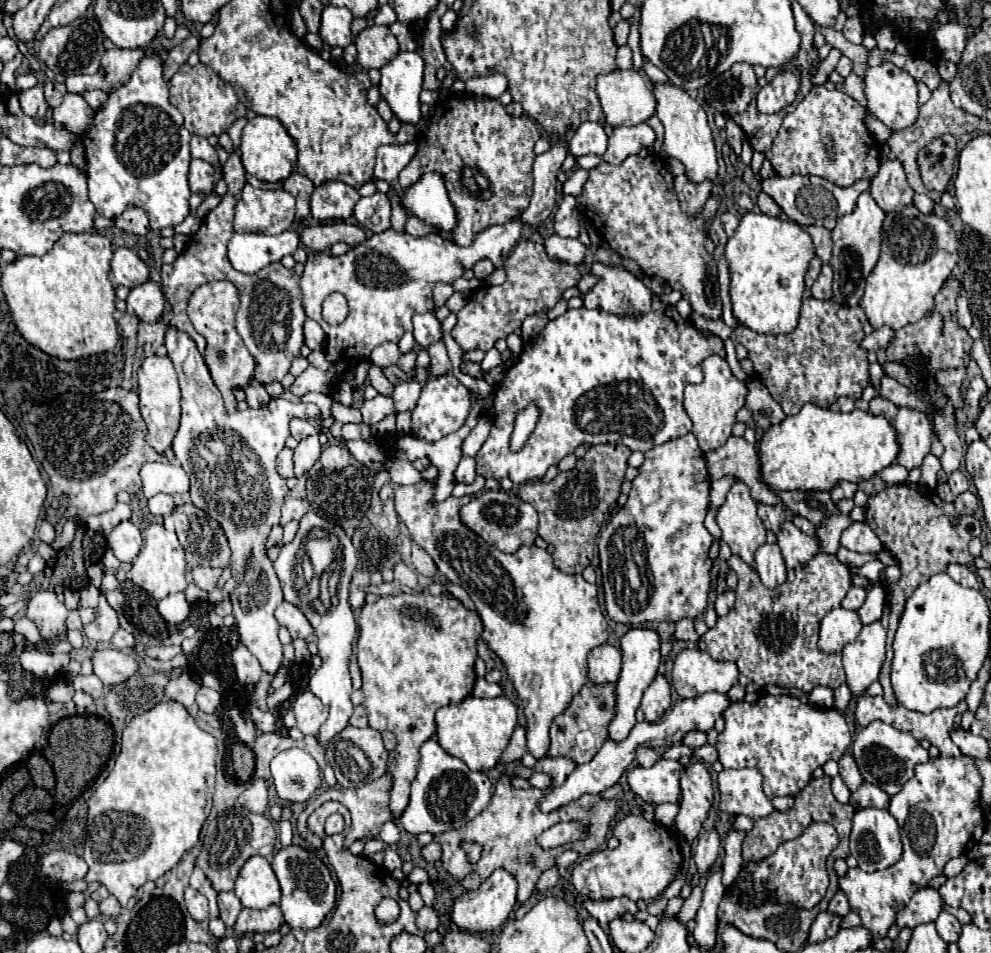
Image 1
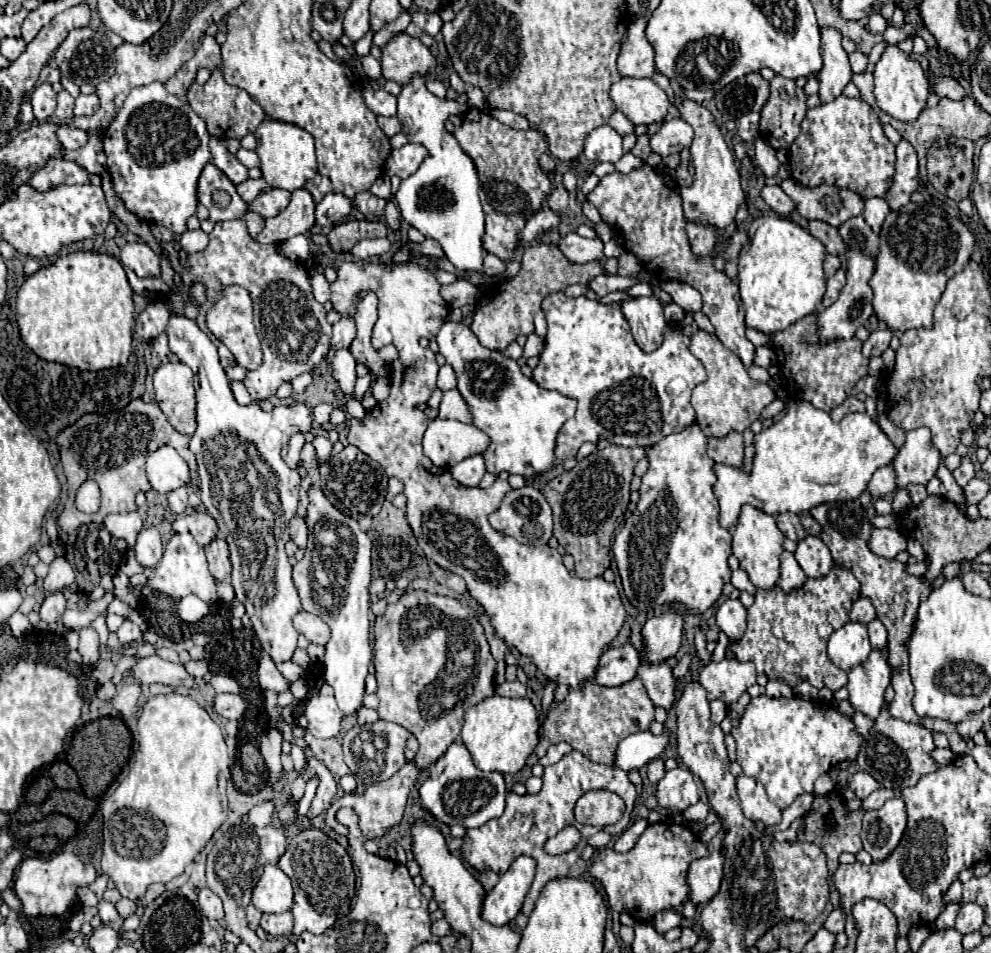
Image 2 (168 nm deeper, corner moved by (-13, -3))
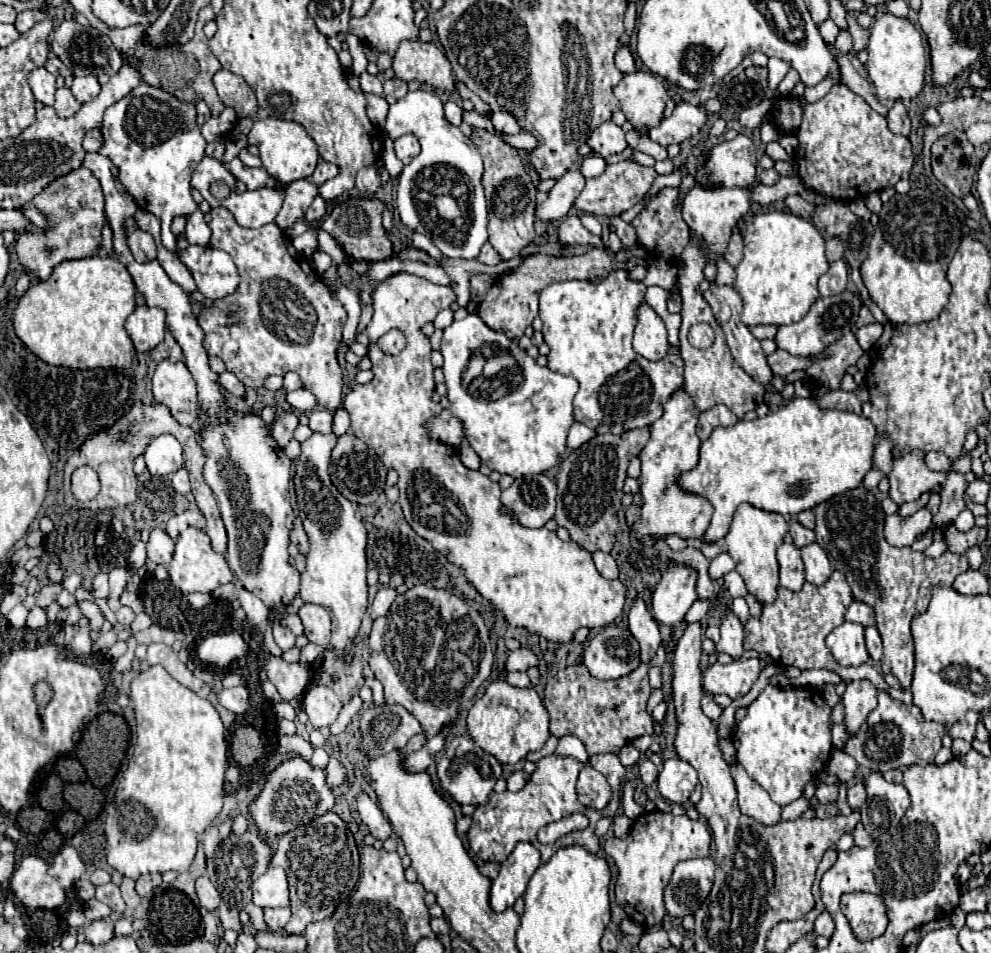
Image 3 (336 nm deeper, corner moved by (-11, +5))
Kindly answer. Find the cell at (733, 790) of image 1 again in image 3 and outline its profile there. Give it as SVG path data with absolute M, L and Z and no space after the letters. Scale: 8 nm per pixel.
M736 762L730 764L730 774L732 774L736 790L738 790L740 812L762 824L768 824L768 826L778 824L782 808L776 802L772 802L768 792L756 780L752 780L746 774L746 770Z

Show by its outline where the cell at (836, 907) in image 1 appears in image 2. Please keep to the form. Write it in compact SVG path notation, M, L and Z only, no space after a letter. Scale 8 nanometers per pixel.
M838 906L838 908L834 908L834 910L830 912L830 916L826 918L824 928L828 928L828 930L834 932L834 934L838 934L838 932L844 932L844 924L846 924L846 914L844 914L844 910Z

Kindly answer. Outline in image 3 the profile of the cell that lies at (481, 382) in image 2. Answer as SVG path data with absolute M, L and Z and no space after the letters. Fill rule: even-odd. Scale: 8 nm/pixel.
M468 314L464 320L454 320L448 328L444 328L442 338L442 354L444 354L444 384L446 384L446 398L450 402L450 412L462 422L464 436L474 452L480 456L482 464L490 470L500 474L510 474L512 478L518 476L532 476L558 466L566 454L566 436L574 422L574 408L572 400L578 392L578 382L572 376L564 376L560 372L550 370L548 366L538 366L534 358L530 358L516 340L510 340L504 332L496 332L488 328L478 314ZM474 354L482 354L484 360L496 360L500 364L498 370L488 378L480 374L474 380L466 380L466 370Z

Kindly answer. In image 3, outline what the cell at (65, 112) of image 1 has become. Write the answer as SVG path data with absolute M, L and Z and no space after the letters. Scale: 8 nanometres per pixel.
M92 74L76 76L70 90L72 90L72 94L76 96L78 102L88 102L88 100L94 100L100 94L100 84L98 84L96 76L92 76Z

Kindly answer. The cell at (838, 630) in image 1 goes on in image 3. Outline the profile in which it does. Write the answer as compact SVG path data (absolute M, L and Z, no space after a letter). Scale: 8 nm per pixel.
M840 624L826 636L826 646L830 648L834 660L844 668L860 666L870 660L864 644L864 626L860 624Z

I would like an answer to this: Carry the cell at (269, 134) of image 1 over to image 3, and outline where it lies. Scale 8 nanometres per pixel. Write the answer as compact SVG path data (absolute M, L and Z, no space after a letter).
M280 118L256 120L248 134L248 144L258 144L260 160L262 160L266 172L274 180L280 180L284 184L312 176L312 172L318 164L318 158L320 158L318 148L314 144L314 140L308 136L306 128L302 128L302 124L298 124L298 122L288 122L288 120L280 120Z

